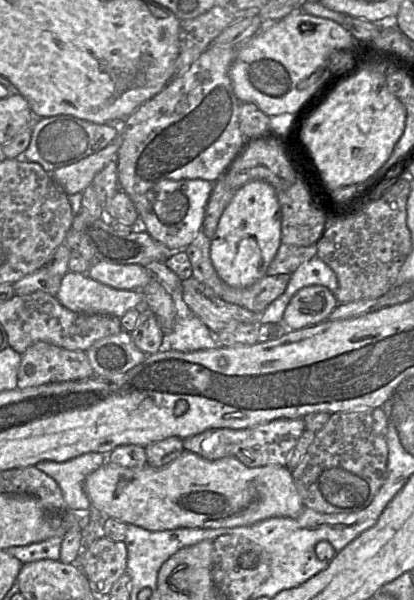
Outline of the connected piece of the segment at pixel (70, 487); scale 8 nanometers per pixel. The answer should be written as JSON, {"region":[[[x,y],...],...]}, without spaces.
{"region":[[[89,452],[65,462],[41,461],[35,467],[57,482],[67,509],[88,510],[91,503],[83,488],[84,480],[107,458],[108,453]]]}

